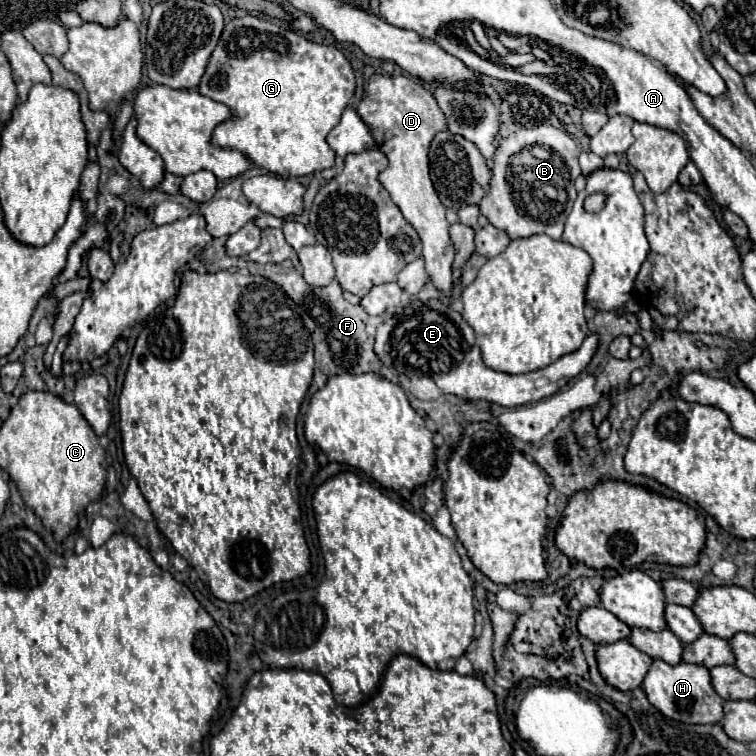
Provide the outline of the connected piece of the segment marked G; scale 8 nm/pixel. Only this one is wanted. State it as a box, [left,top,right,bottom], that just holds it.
[198,16,356,178]

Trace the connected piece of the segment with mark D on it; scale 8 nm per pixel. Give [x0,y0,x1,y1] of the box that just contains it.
[358,74,456,298]

